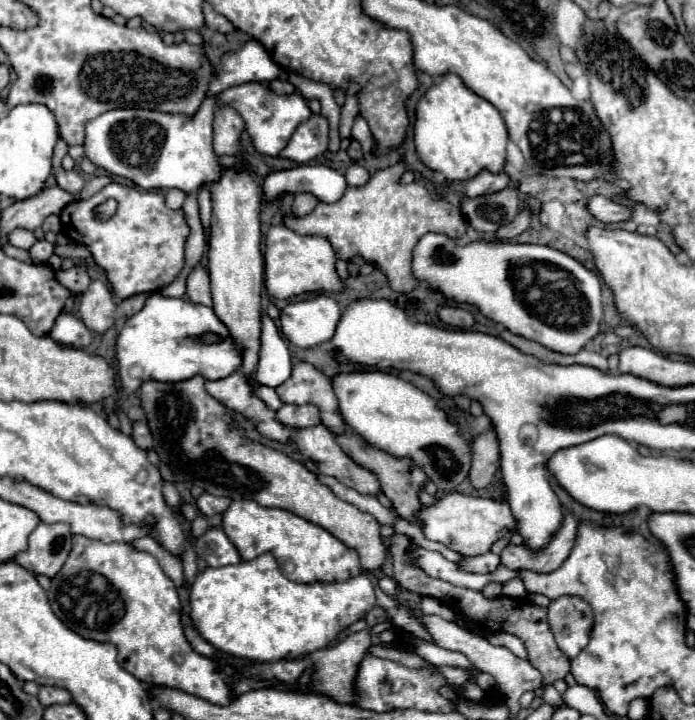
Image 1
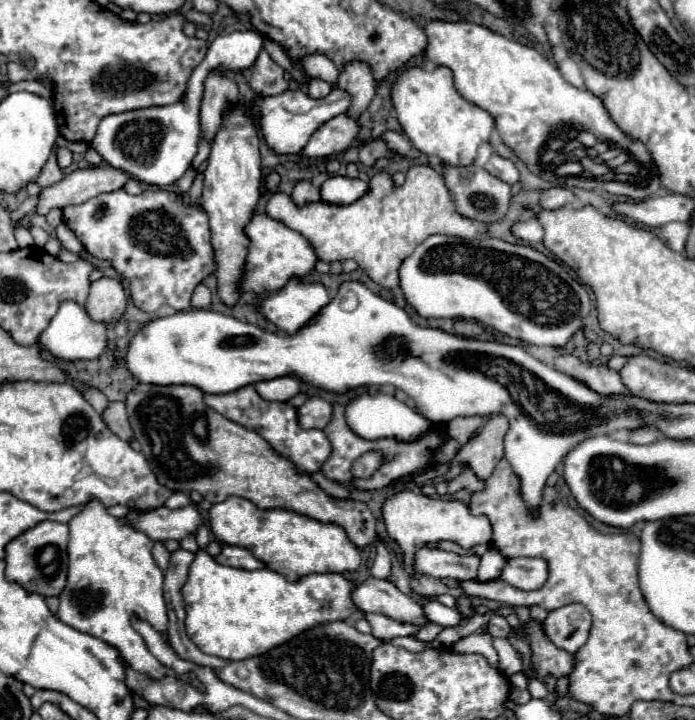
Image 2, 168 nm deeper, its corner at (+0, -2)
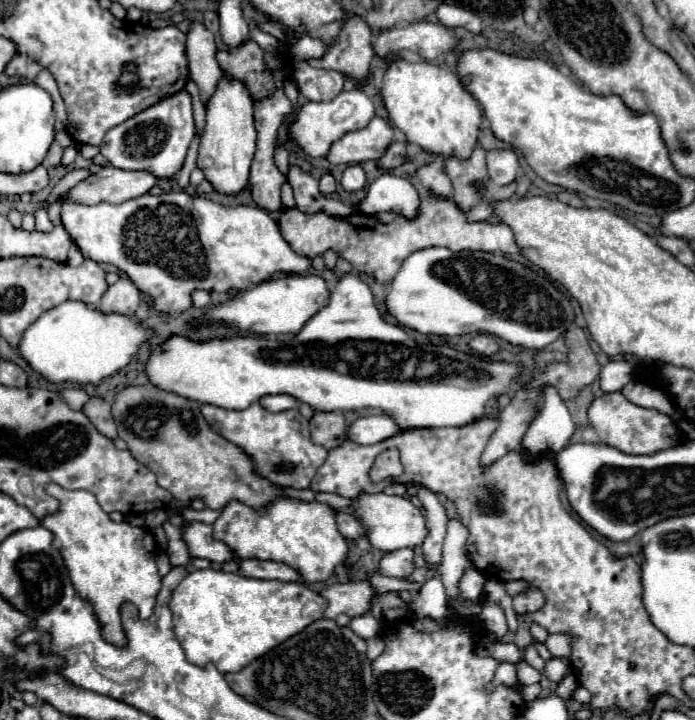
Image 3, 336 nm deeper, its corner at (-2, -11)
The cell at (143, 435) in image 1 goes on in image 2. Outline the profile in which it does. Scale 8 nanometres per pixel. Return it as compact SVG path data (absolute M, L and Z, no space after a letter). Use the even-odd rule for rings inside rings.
M110 403L102 417L104 417L106 425L110 427L110 431L116 433L120 439L124 439L124 441L132 441L134 439L134 431L130 427L124 403Z

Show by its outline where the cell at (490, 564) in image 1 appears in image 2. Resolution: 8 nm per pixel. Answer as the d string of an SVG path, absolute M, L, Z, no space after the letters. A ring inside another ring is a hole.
M422 547L416 553L416 569L436 579L476 579L480 567L480 555L458 555L442 549Z

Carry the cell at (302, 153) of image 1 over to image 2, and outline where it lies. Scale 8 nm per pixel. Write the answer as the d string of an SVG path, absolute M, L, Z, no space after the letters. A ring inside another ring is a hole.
M336 115L310 137L300 155L308 159L336 155L356 141L356 133L358 123L354 119L350 119L348 115Z

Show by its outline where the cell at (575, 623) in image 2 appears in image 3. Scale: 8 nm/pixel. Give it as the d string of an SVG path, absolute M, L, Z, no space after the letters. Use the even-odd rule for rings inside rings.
M550 634L546 640L546 648L554 658L568 658L570 656L570 636L566 634Z

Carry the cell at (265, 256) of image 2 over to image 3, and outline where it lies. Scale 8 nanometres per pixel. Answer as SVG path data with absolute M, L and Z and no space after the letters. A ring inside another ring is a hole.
M186 190L166 192L162 196L144 194L122 204L100 202L96 206L64 200L62 202L62 224L72 236L72 240L82 250L84 258L106 262L122 272L154 300L154 308L166 314L180 314L192 306L190 294L192 290L208 290L208 292L230 292L244 290L252 282L258 284L276 272L306 272L310 268L310 258L296 254L288 242L282 238L276 220L258 206L224 206L212 202L204 196L190 196ZM124 226L128 234L128 250L124 244Z

